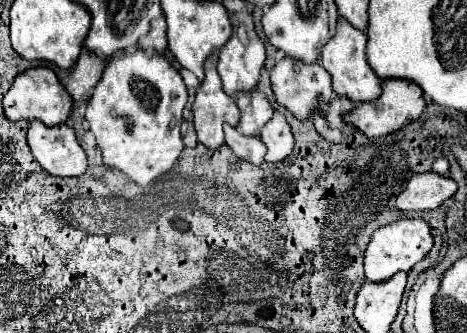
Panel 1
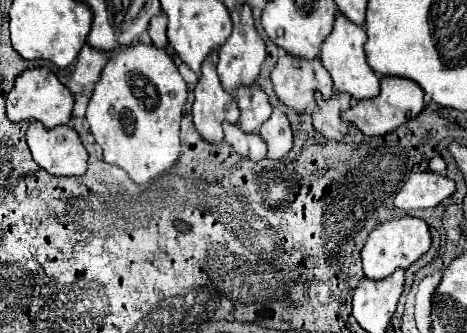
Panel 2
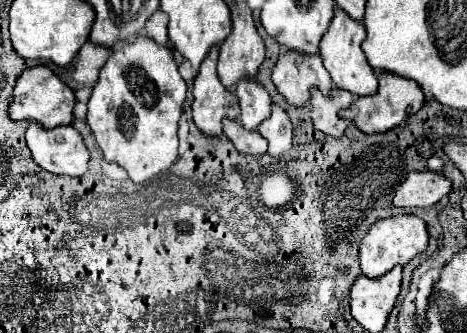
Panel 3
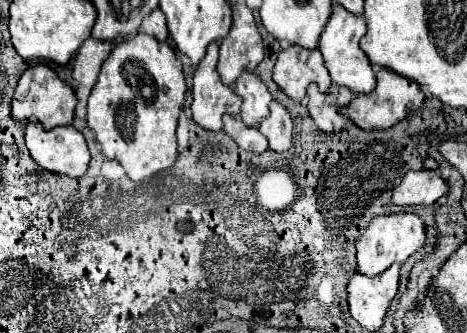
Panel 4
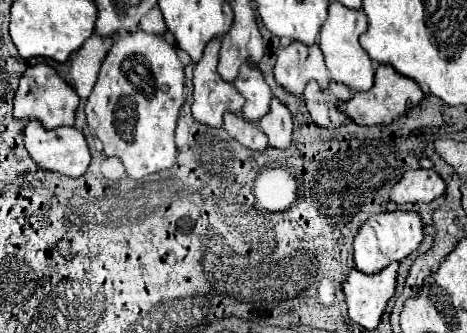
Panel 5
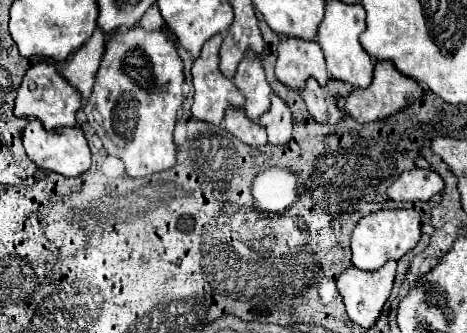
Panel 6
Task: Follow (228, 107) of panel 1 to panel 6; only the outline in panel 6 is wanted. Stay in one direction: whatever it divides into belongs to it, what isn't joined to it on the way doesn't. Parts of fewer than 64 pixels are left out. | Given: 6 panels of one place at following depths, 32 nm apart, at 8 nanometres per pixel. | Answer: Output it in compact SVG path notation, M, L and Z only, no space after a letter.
M216 34L212 36L204 48L198 60L194 60L192 66L192 76L194 76L194 104L192 104L192 114L196 120L220 126L226 108L242 108L244 106L244 96L240 94L240 90L234 86L232 80L228 80L226 76L222 76L222 72L218 70L218 52L220 52L220 44L222 44L222 36Z

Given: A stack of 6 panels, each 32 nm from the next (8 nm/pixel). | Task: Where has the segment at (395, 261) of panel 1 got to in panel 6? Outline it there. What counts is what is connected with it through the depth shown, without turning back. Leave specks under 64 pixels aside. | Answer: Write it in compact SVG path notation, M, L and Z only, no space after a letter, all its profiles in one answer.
M380 210L362 218L352 232L352 264L360 270L374 272L388 260L400 260L420 240L420 214L416 210Z

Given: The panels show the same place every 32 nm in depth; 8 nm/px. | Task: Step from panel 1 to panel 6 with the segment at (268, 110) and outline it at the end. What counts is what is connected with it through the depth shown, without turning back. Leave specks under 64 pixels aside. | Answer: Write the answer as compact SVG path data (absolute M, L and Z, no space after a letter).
M246 54L238 66L234 84L246 98L246 104L242 108L244 114L252 120L258 120L270 108L270 94L272 94L262 70L262 58Z

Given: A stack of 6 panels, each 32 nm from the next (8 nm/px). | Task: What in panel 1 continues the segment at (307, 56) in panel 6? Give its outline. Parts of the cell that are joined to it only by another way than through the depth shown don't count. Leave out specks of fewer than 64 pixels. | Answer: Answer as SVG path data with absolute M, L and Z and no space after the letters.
M288 56L282 58L272 70L270 70L270 80L272 80L272 92L276 96L276 102L290 110L298 120L308 120L316 112L320 112L320 98L324 102L332 100L332 80L328 72L316 62L316 64L304 64L298 60L290 60Z

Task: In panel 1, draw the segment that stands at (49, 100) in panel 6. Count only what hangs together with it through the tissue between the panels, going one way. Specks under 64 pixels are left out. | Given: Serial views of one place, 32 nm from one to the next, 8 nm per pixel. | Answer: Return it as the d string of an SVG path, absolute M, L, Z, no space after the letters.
M32 68L18 74L4 94L4 116L12 122L18 120L40 120L46 126L58 126L68 120L72 112L72 98L68 96L66 88L58 82L52 68Z

